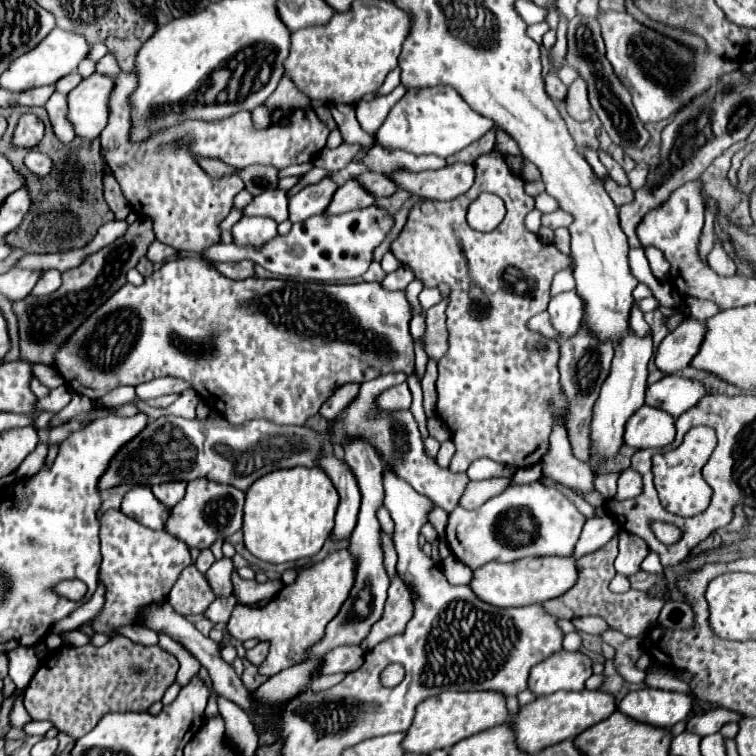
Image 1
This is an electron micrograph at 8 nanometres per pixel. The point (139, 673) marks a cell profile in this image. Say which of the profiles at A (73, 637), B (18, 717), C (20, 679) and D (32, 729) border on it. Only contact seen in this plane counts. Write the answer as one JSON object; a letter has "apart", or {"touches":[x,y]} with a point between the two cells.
{"A":{"touches":[77,645]},"B":{"touches":[25,707]},"C":{"touches":[32,676]},"D":{"touches":[42,720]}}

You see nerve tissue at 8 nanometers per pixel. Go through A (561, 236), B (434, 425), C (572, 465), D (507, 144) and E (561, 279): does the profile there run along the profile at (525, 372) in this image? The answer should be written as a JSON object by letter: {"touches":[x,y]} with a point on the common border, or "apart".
{"A":{"touches":[559,249]},"B":{"touches":[445,425]},"C":{"touches":[549,436]},"D":{"touches":[499,153]},"E":{"touches":[554,276]}}

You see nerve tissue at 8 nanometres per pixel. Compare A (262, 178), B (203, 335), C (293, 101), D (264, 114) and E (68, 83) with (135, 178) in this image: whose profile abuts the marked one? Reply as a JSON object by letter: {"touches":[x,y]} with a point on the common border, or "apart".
{"A":{"touches":[254,164]},"B":{"touches":[191,253]},"C":{"touches":[299,107]},"D":{"touches":[254,124]},"E":"apart"}

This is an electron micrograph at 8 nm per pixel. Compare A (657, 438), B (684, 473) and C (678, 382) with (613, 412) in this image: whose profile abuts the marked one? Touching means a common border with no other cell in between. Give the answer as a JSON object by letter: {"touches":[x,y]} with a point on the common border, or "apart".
{"A":{"touches":[627,419]},"B":"apart","C":{"touches":[645,394]}}

